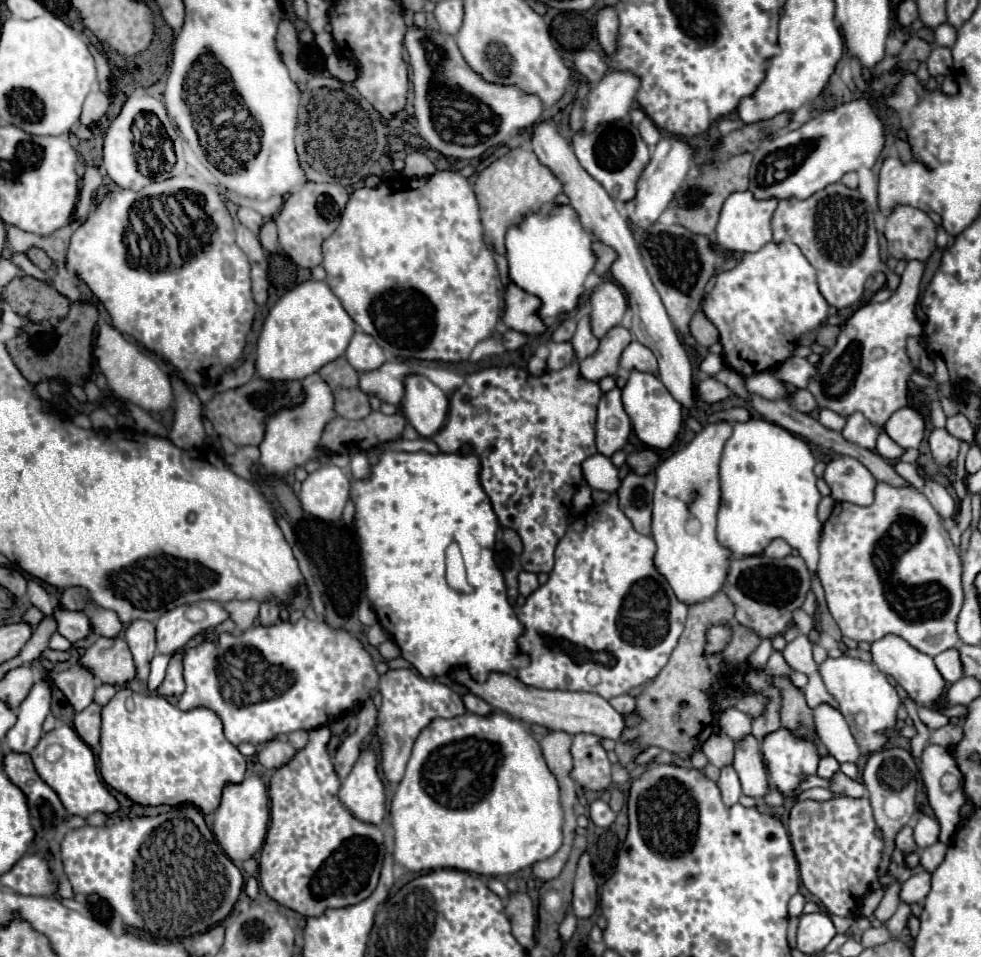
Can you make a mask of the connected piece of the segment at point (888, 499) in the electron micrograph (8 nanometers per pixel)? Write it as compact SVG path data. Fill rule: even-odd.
M877 482L871 506L837 502L833 514L823 524L819 552L817 574L825 590L829 614L843 636L855 642L873 642L885 634L897 634L929 656L937 656L959 642L955 624L963 604L961 558L949 538L945 520L935 512L921 490Z

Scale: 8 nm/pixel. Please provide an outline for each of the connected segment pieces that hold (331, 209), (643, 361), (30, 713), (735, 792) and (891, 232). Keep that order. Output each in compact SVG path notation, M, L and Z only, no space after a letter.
M307 182L299 190L291 192L285 200L279 216L275 218L279 230L279 244L283 252L301 268L315 268L321 264L321 242L337 228L339 216L349 200L347 190L341 184L317 184Z
M633 340L621 354L619 366L627 372L631 370L639 370L639 372L649 372L649 374L657 374L657 360L653 356L653 352L649 348L645 348L643 344L639 344L637 340Z
M41 678L31 688L31 694L21 702L17 712L15 726L7 732L7 750L17 754L31 752L41 738L41 726L49 714L51 702L51 684L47 678Z
M723 766L721 768L721 774L719 774L719 790L721 790L721 796L723 796L723 802L727 806L733 806L739 798L741 798L741 782L739 782L739 776L735 772L733 766Z
M897 206L887 218L885 238L891 256L927 260L935 250L935 222L923 210Z

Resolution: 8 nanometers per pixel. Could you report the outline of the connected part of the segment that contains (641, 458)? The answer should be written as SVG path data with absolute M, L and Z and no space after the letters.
M649 448L641 450L641 452L631 452L627 456L627 464L637 472L637 474L647 474L651 470L655 470L657 464L657 454Z

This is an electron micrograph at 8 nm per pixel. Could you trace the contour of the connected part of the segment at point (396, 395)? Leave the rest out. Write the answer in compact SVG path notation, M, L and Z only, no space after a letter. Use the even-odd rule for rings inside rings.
M385 362L381 368L371 370L367 374L359 376L359 388L365 394L375 394L381 398L381 402L389 402L399 406L403 400L403 382L407 374L415 374L413 368L409 368L405 362Z

